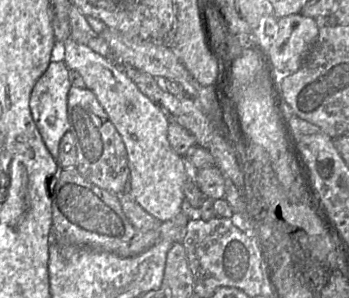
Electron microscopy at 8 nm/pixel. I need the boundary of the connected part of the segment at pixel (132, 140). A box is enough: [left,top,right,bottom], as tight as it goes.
[63,38,189,222]

